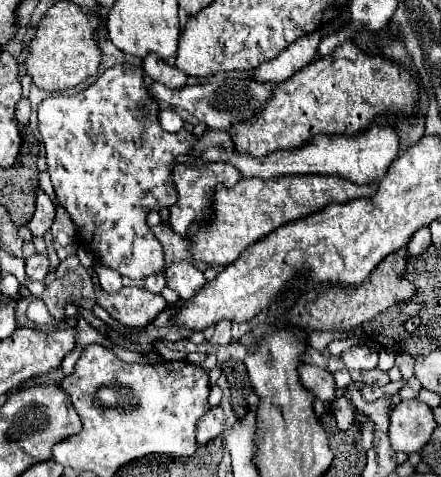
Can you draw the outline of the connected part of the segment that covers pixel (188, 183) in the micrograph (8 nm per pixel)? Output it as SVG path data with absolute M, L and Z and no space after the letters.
M206 162L200 166L190 164L178 164L174 168L174 184L178 188L178 200L174 206L170 206L170 226L176 234L186 238L188 226L194 220L208 220L210 216L210 196L214 194L214 186L224 182L224 168L232 168L226 162Z

